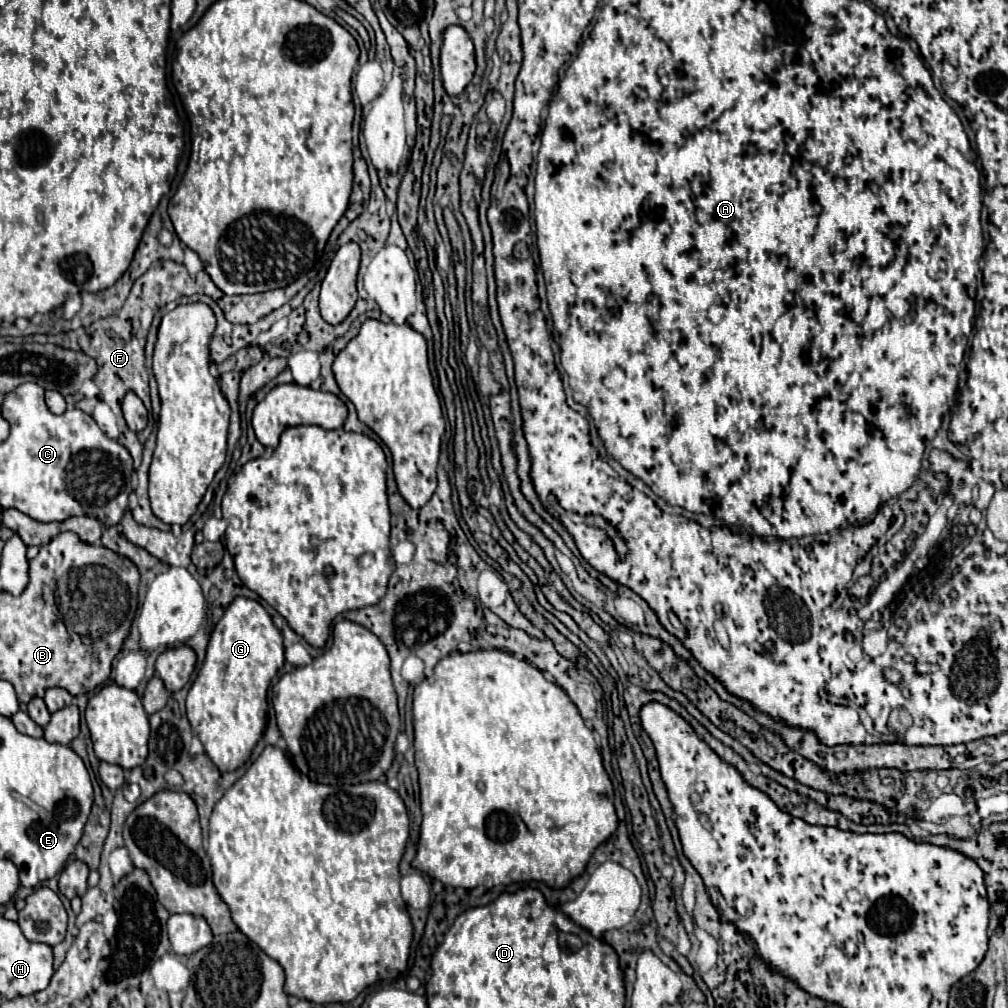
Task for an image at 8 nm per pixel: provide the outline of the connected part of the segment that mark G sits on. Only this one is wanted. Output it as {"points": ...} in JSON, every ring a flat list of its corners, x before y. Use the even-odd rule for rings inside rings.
{"points":[[236,597,212,631,204,665,186,699,188,721,220,771,236,771,250,759,266,727,268,685,282,665,282,633,274,627,268,611,254,599]]}

